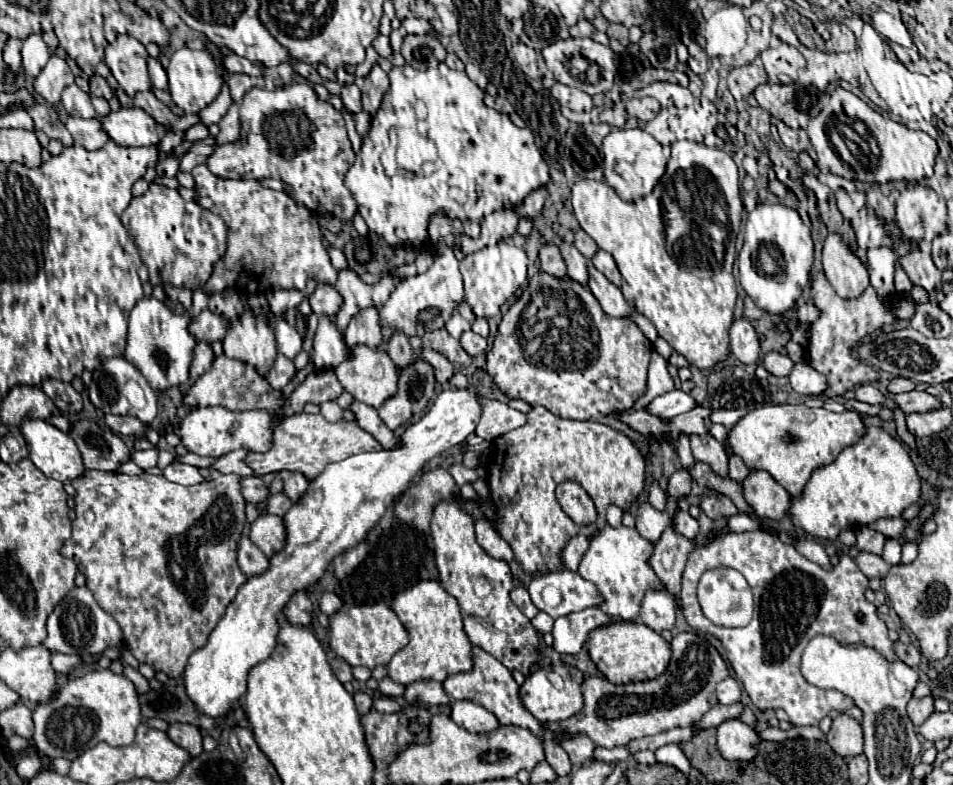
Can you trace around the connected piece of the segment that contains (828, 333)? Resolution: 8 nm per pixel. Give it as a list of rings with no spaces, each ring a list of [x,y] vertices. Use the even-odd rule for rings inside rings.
[[[817,273],[811,283],[809,291],[809,303],[813,303],[819,309],[819,317],[809,327],[809,339],[807,339],[807,363],[827,377],[827,389],[821,393],[823,397],[837,399],[845,395],[847,391],[865,385],[865,383],[877,383],[879,373],[871,365],[859,361],[855,357],[855,349],[861,345],[861,341],[871,335],[875,329],[895,325],[899,319],[891,311],[893,299],[883,299],[879,293],[869,285],[863,295],[857,299],[841,299],[823,273]]]

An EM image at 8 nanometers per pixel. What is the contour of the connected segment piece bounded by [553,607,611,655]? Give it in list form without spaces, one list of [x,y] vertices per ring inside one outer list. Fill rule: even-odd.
[[[587,607],[579,613],[559,617],[553,627],[553,649],[559,653],[575,655],[581,651],[589,631],[607,625],[611,619],[597,607]]]

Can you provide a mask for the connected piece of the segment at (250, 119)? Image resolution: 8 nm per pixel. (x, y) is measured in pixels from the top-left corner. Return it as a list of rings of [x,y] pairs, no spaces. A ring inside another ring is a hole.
[[[291,83],[275,91],[257,87],[249,89],[241,103],[241,139],[235,143],[219,145],[205,159],[209,171],[223,179],[263,179],[263,177],[279,179],[291,187],[293,201],[305,205],[313,213],[321,215],[333,213],[341,221],[351,221],[353,215],[357,213],[357,203],[349,193],[349,189],[343,185],[343,173],[353,163],[355,163],[355,151],[351,149],[351,141],[347,137],[341,113],[329,101],[321,101],[313,91],[313,87],[309,87],[307,83]],[[281,145],[289,145],[289,155],[285,155],[285,149],[281,149]]]

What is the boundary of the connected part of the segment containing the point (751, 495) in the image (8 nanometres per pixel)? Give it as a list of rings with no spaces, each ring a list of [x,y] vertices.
[[[751,471],[743,487],[745,501],[755,509],[759,519],[781,521],[789,515],[791,495],[765,471]]]

